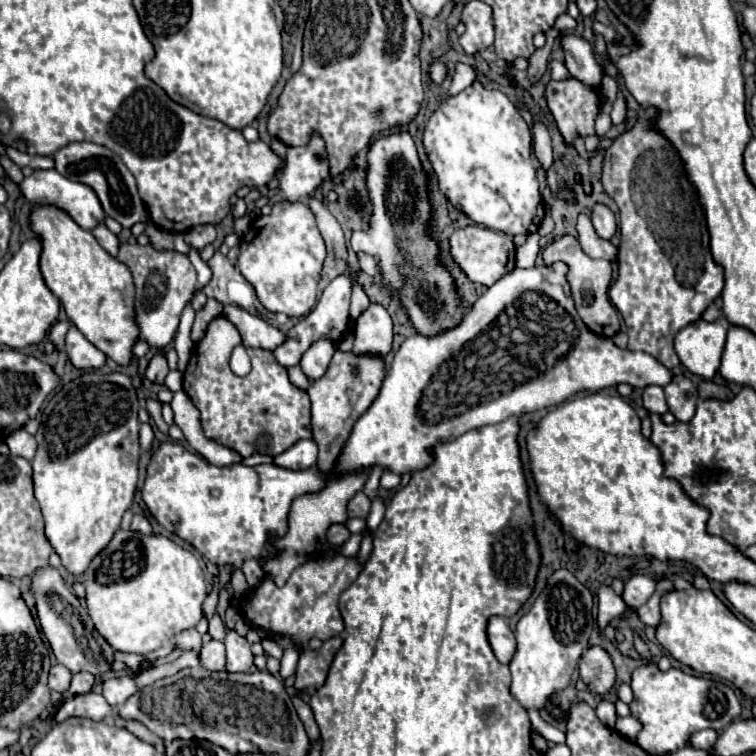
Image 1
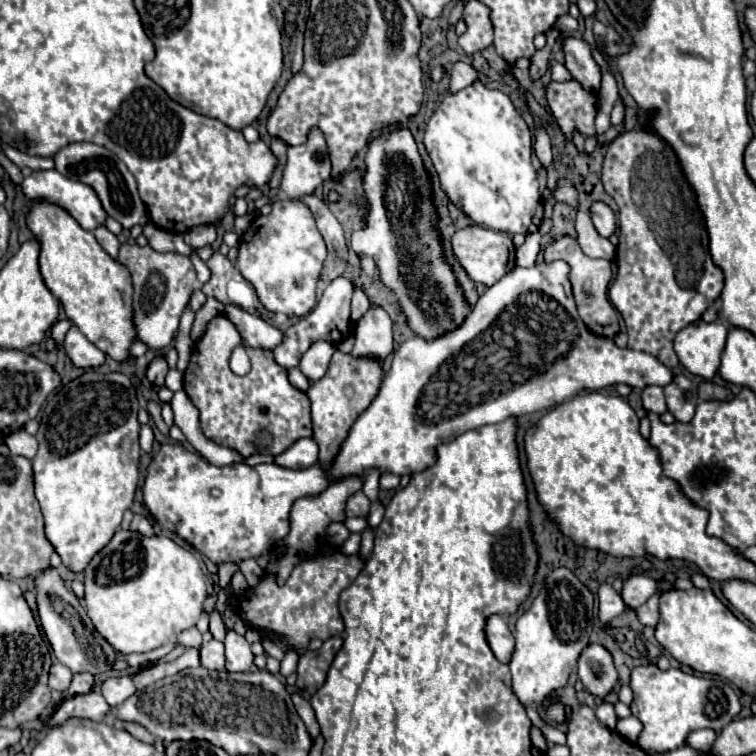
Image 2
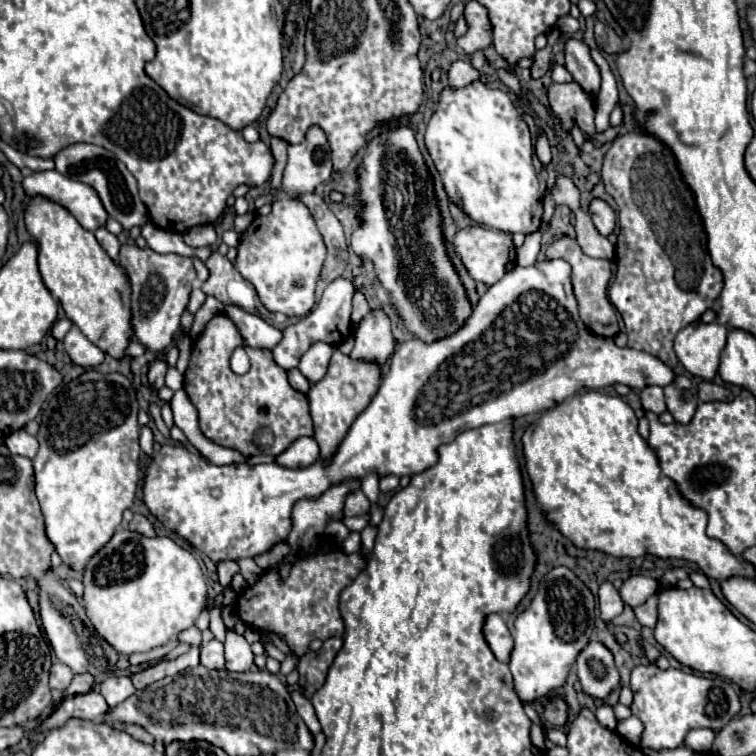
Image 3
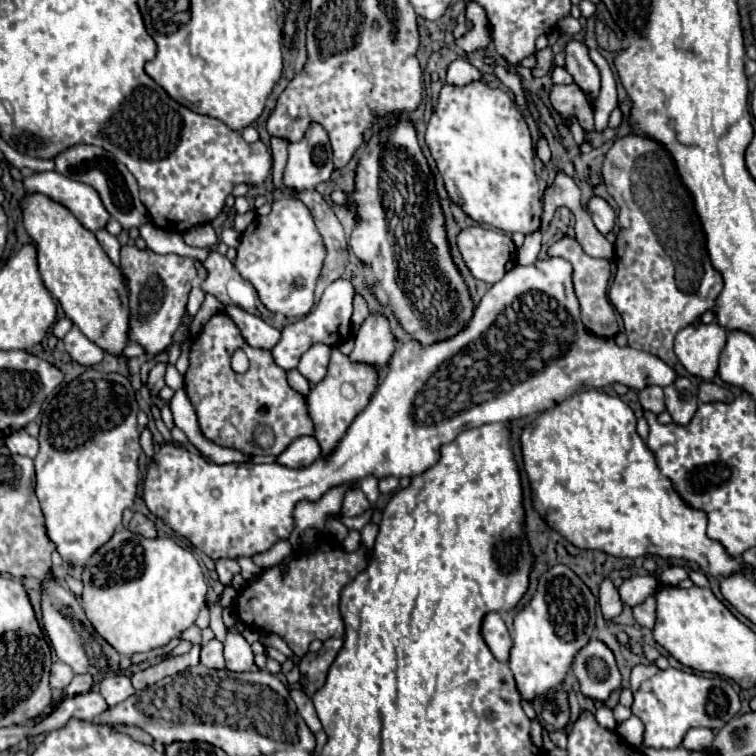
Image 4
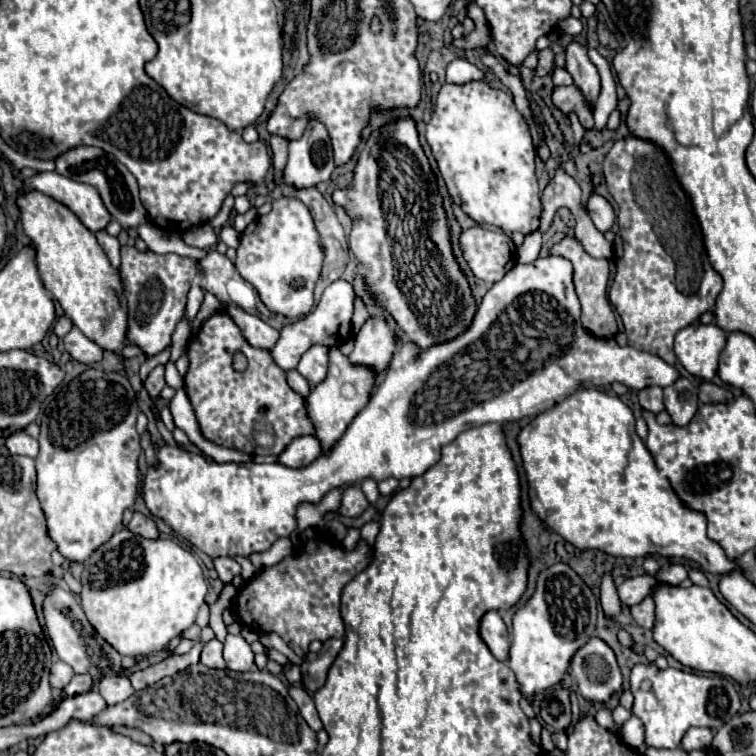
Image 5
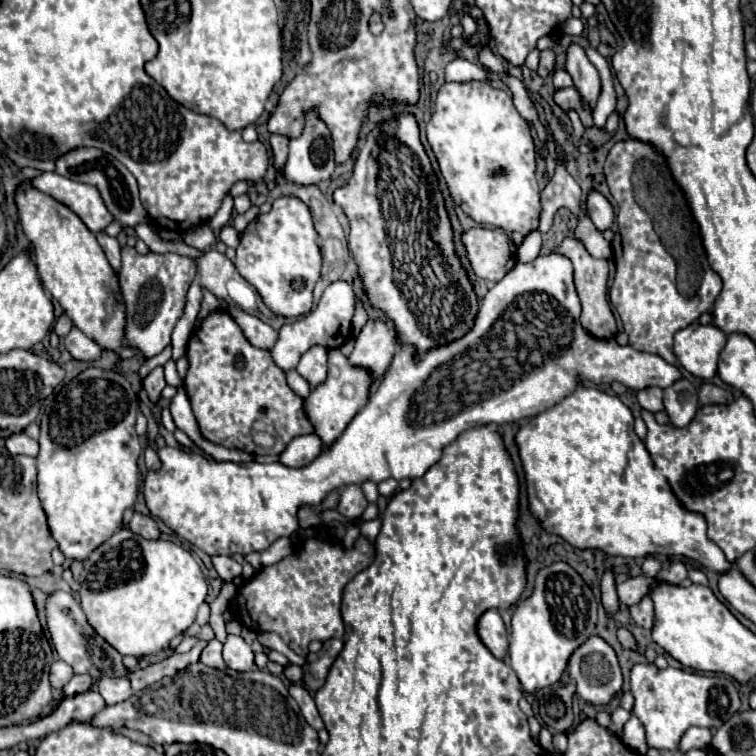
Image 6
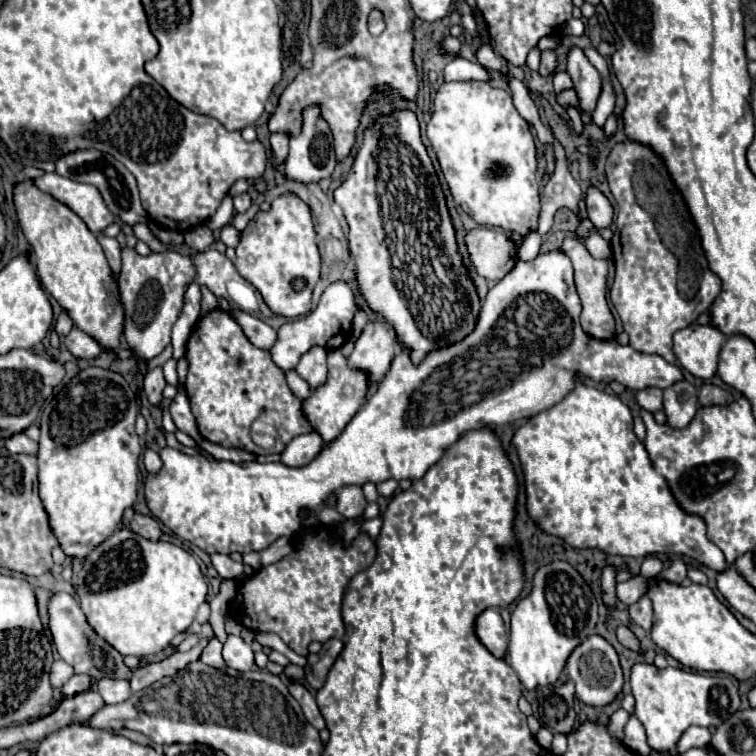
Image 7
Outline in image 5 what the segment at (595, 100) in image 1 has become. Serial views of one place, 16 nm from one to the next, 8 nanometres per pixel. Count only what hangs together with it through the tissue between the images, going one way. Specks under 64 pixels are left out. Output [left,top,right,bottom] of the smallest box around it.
[552,86,594,128]

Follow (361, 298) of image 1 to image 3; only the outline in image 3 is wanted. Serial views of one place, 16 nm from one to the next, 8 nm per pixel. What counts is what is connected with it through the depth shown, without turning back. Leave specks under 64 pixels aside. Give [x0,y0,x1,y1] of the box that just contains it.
[352,292,370,330]

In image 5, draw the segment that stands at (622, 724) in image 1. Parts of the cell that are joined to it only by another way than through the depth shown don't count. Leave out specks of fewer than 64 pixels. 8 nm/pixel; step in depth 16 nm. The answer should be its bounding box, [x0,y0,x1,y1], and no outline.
[622,716,646,754]

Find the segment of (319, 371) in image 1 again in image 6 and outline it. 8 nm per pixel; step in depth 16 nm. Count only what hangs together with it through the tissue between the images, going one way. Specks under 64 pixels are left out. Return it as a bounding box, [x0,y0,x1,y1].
[296,346,328,386]

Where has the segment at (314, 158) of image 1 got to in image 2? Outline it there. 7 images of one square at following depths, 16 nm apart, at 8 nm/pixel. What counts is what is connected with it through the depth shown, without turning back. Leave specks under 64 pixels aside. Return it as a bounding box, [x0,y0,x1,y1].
[282,128,332,200]

